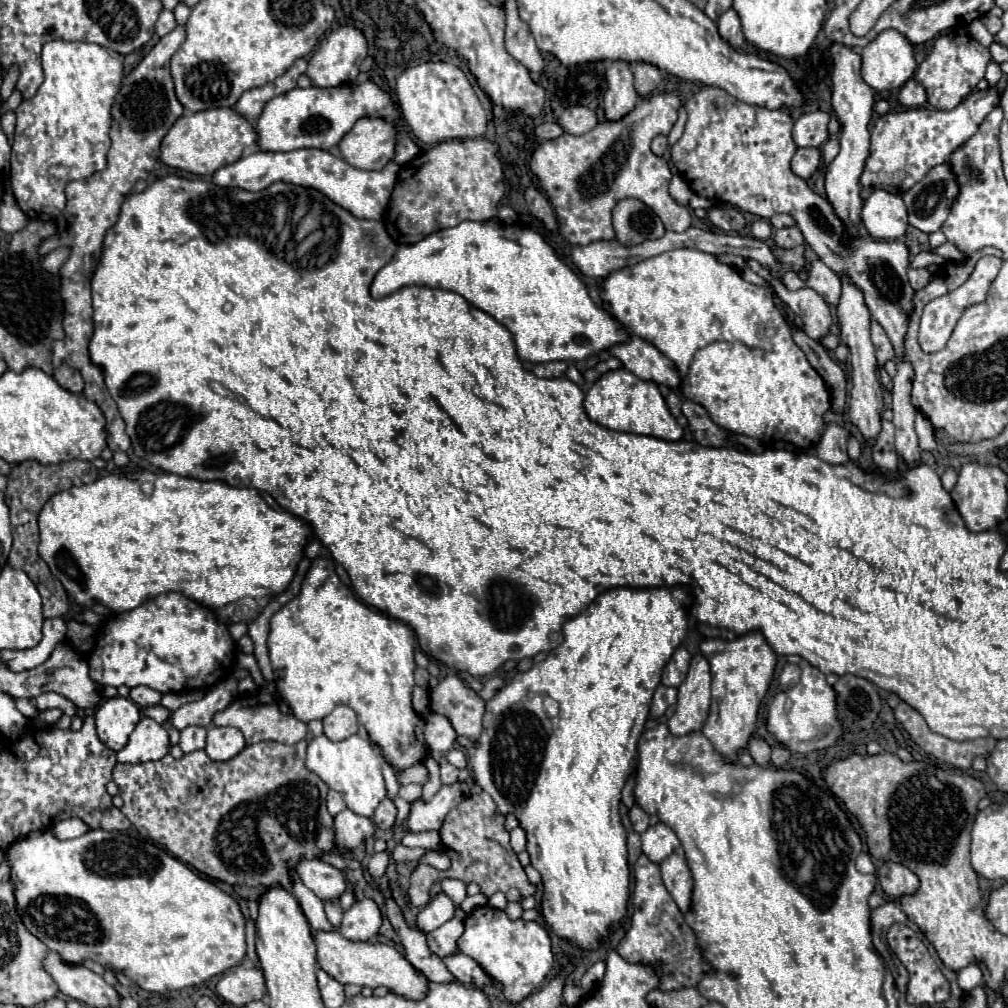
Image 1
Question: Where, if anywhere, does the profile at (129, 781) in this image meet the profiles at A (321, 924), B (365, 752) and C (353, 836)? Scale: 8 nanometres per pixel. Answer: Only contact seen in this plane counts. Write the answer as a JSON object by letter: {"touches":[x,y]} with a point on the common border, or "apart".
{"A":{"touches":[290,877]},"B":{"touches":[311,770]},"C":{"touches":[333,833]}}

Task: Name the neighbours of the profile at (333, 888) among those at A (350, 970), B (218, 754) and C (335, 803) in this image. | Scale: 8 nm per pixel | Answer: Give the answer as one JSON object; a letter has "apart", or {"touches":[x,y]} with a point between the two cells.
{"A":"apart","B":"apart","C":"apart"}

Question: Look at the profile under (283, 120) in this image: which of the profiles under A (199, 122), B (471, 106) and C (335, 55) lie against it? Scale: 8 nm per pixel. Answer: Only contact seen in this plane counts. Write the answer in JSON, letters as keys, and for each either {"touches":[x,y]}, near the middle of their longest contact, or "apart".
{"A":{"touches":[257,134]},"B":{"touches":[405,121]},"C":{"touches":[332,86]}}

